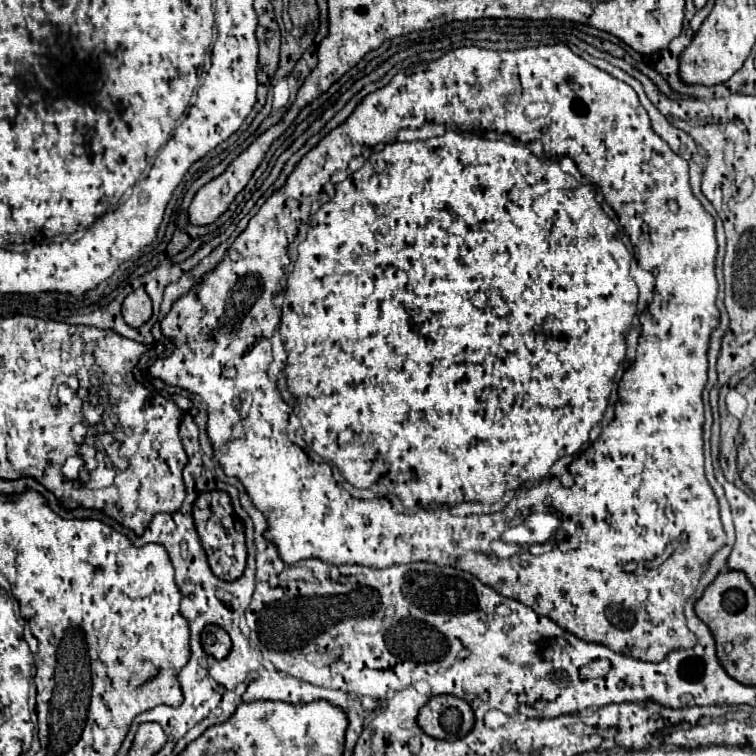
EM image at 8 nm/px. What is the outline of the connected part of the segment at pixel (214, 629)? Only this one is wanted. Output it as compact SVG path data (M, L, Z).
M206 625L200 639L202 639L204 651L208 655L212 655L214 659L224 659L228 655L230 647L232 647L232 641L230 641L228 633L218 625Z

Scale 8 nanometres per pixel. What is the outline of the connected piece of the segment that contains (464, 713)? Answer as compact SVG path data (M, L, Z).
M438 695L420 709L418 723L426 735L434 739L454 741L466 737L472 731L476 719L472 707L464 699Z

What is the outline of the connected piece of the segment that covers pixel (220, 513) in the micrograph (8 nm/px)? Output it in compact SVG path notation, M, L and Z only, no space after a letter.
M208 491L200 495L200 499L196 499L194 503L194 523L200 535L202 547L208 555L212 573L224 581L238 579L246 567L246 539L240 527L240 519L234 515L230 495L224 491Z

